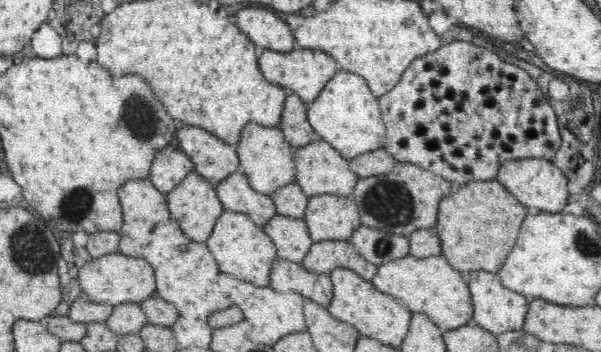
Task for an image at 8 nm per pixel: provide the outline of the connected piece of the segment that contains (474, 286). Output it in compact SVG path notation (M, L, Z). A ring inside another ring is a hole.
M473 271L466 274L467 286L471 292L473 306L472 323L498 336L509 331L521 331L527 315L527 299L516 291L507 289L497 274L487 271Z

